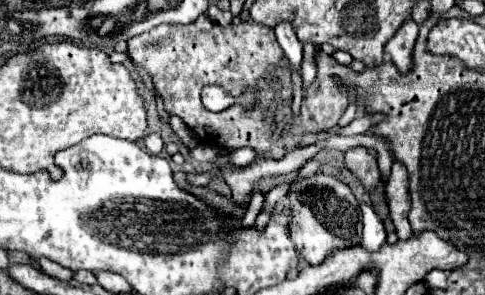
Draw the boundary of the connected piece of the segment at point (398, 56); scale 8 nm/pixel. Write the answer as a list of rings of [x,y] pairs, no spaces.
[[[408,18],[400,30],[396,30],[396,36],[390,38],[390,42],[386,44],[386,56],[398,66],[400,72],[408,72],[412,68],[412,50],[414,50],[414,42],[418,36],[418,24]]]

